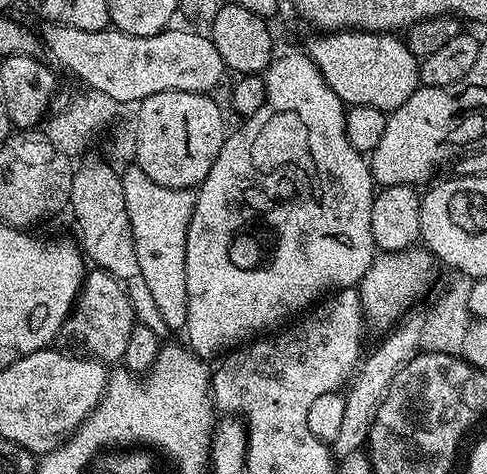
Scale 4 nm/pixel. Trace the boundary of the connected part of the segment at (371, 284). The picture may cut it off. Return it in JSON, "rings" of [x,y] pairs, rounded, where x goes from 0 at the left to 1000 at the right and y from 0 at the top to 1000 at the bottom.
{"rings":[[[873,523],[823,527],[811,536],[778,534],[731,610],[743,635],[743,658],[754,681],[799,698],[844,652],[842,646],[891,595],[895,546]]]}

